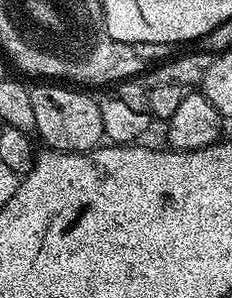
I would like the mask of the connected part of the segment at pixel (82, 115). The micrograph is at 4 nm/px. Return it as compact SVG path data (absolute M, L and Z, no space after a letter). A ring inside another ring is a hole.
M56 82L37 84L40 85L30 91L30 103L34 105L35 135L41 136L51 151L90 152L105 139L100 101L95 95L87 96L87 91L72 86L59 88L61 85Z

